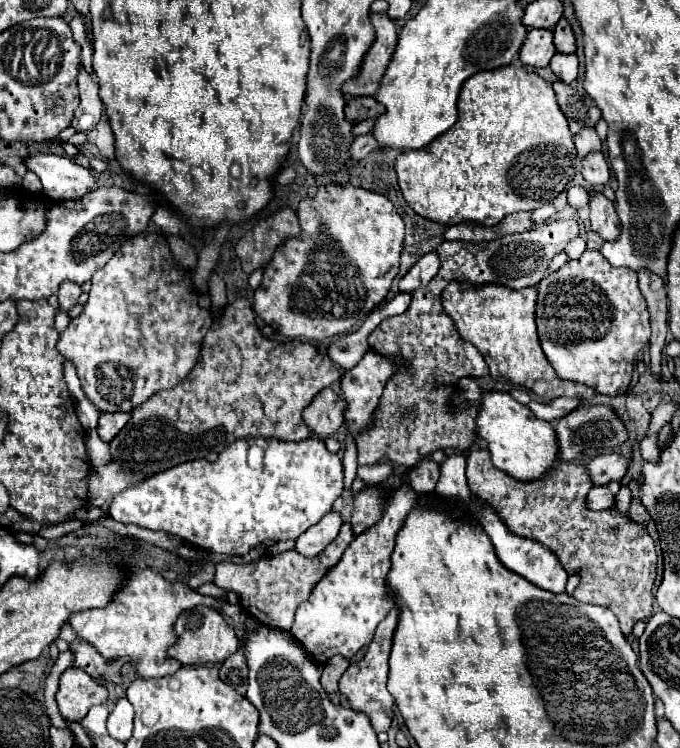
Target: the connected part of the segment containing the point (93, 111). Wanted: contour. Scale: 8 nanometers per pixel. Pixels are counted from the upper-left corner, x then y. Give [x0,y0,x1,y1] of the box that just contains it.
[72,64,104,132]

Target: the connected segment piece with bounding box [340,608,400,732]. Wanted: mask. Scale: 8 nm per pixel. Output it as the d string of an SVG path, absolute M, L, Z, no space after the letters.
M392 608L388 612L388 616L378 626L376 636L374 636L372 644L368 646L364 658L358 660L358 662L352 662L350 668L340 678L340 692L350 698L350 708L368 714L370 716L370 722L372 722L372 726L374 726L376 732L386 732L390 728L390 724L392 724L394 698L386 690L386 678L388 678L388 656L390 656L392 638L394 638L396 626L398 626L398 616L400 616L398 608Z

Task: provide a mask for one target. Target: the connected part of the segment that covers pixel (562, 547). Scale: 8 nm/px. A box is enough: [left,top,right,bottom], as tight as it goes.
[466,448,658,636]

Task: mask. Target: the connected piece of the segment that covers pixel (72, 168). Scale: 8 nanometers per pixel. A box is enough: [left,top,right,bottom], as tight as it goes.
[24,154,96,202]

